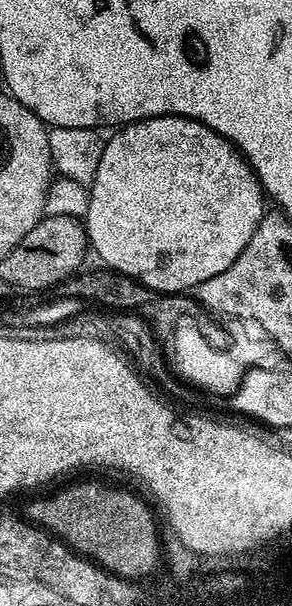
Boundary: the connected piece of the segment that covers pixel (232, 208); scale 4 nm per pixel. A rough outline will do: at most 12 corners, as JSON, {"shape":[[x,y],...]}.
{"shape":[[182,115],[104,140],[83,217],[106,268],[189,293],[267,196]]}

